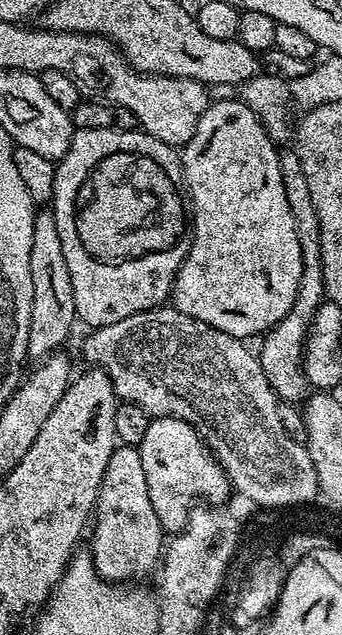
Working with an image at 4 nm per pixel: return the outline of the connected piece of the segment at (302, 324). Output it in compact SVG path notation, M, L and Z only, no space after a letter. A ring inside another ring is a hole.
M297 148L282 149L278 154L280 175L284 179L284 195L288 195L288 207L292 207L292 219L296 223L296 239L300 239L302 252L302 274L300 287L296 291L296 299L273 329L265 334L262 353L257 354L262 364L264 375L279 398L286 403L298 403L307 396L308 382L302 369L302 353L306 350L306 334L310 332L310 323L314 313L322 305L326 297L324 287L324 271L320 259L320 219L316 219L316 207L312 207L312 194L308 187L308 179L304 176L304 167L300 167Z

